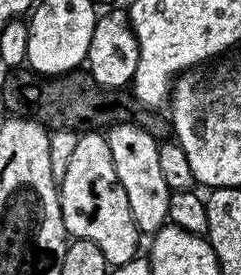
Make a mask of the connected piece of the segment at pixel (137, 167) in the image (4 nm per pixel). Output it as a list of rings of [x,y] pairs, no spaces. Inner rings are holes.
[[[133,123],[109,126],[106,133],[108,147],[112,151],[112,167],[116,167],[116,179],[128,195],[128,207],[132,207],[132,219],[139,234],[153,235],[167,224],[170,188],[160,168],[159,138],[148,135],[140,126]]]

